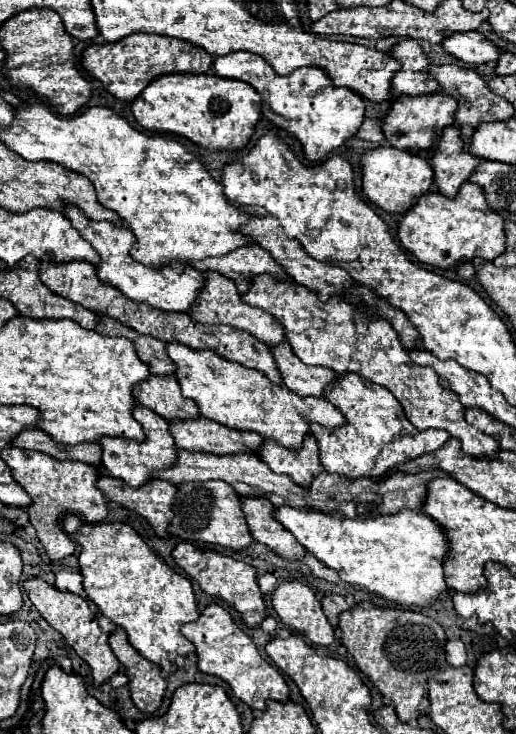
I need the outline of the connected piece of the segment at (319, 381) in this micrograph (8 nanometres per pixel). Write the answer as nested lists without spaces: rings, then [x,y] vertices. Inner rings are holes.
[[[286,341],[270,347],[270,351],[274,355],[284,385],[300,397],[324,397],[326,385],[336,379],[336,373],[332,369],[302,365],[302,361],[298,361],[298,357],[290,353],[290,345]]]

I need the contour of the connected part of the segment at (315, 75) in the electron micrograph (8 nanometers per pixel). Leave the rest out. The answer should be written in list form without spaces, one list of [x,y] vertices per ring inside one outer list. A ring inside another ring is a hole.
[[[234,51],[226,57],[216,57],[214,73],[224,79],[238,79],[238,81],[246,81],[248,85],[252,85],[264,99],[264,109],[268,111],[268,115],[264,115],[264,117],[270,123],[274,123],[276,127],[288,131],[290,137],[294,137],[302,145],[304,157],[312,163],[322,161],[330,151],[340,147],[348,137],[356,135],[356,131],[360,129],[360,125],[364,121],[364,101],[360,99],[360,95],[354,95],[354,91],[350,91],[346,87],[334,87],[330,77],[326,75],[326,71],[322,71],[318,67],[302,67],[302,69],[292,71],[290,75],[278,75],[260,55],[254,55],[248,51]]]

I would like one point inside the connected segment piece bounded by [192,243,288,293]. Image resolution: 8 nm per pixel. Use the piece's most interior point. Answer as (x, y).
(240, 265)

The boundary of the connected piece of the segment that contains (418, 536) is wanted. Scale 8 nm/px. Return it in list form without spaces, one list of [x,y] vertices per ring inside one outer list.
[[[280,505],[274,509],[274,519],[288,529],[308,553],[312,553],[318,561],[326,567],[334,569],[342,581],[366,587],[368,591],[402,605],[430,605],[430,601],[438,599],[444,591],[448,591],[444,581],[444,567],[442,559],[446,555],[446,535],[442,533],[440,525],[432,521],[428,515],[420,511],[400,509],[392,515],[374,515],[364,513],[364,505],[358,505],[356,517],[346,517],[342,513],[324,513],[310,507],[290,507]]]

